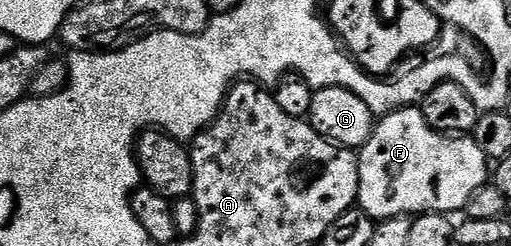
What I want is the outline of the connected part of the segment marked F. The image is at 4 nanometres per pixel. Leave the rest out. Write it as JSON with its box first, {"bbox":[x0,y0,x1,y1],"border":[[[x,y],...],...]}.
{"bbox":[358,107,490,220],"border":[[[419,107],[398,108],[394,112],[381,115],[375,121],[372,133],[364,147],[359,149],[358,166],[358,207],[371,220],[389,220],[395,216],[411,217],[421,212],[459,213],[470,202],[474,190],[478,190],[490,180],[490,161],[468,134],[445,134],[435,132],[426,122]]]}

